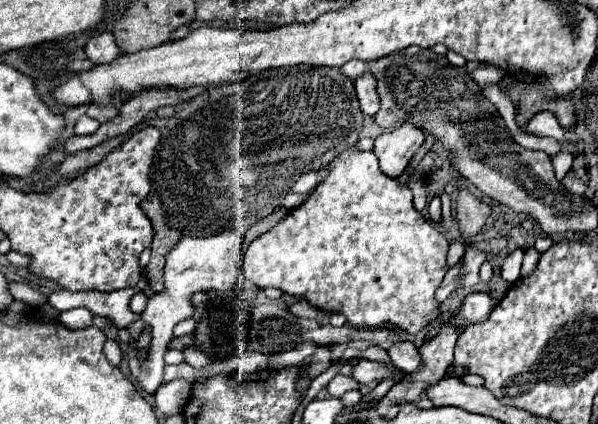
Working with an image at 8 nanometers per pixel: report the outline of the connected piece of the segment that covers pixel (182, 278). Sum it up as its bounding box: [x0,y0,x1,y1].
[128,229,244,395]

